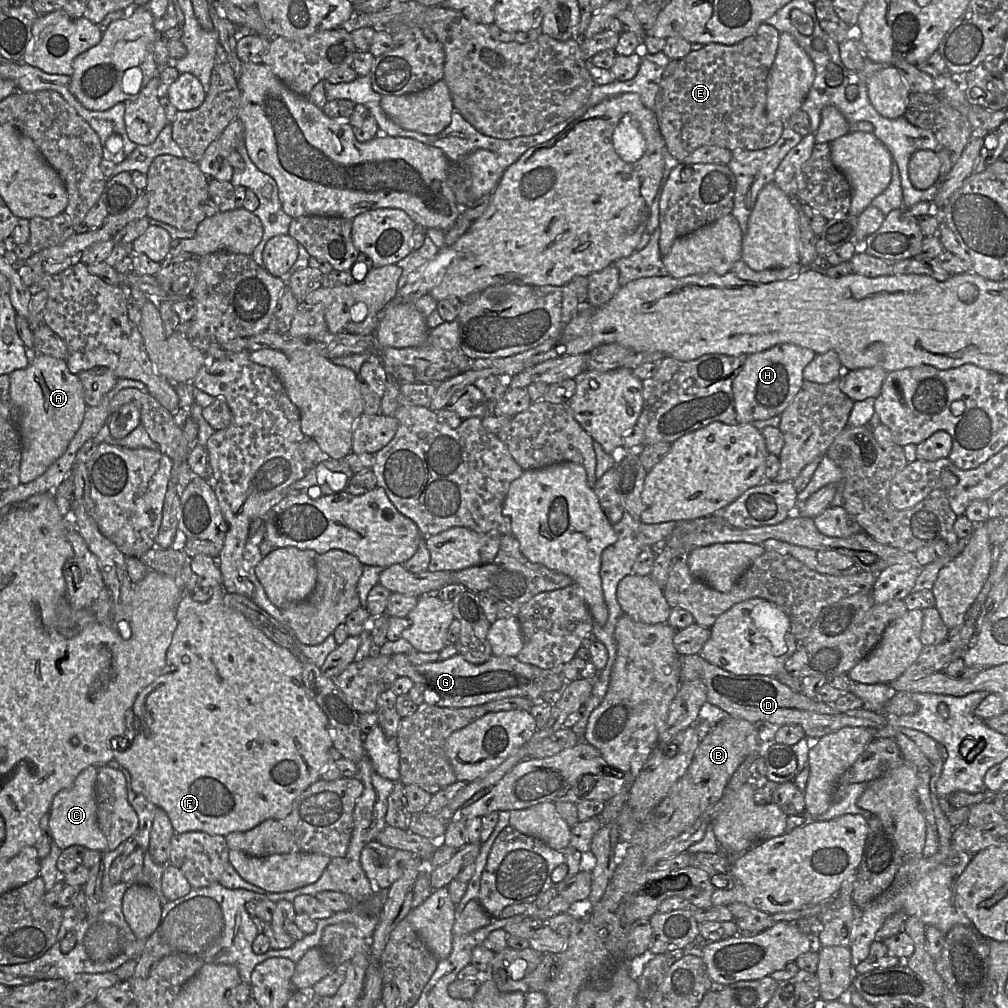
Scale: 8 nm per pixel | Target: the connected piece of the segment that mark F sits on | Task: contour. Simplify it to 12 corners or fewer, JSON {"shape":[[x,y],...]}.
{"shape":[[180,600],[114,760],[176,833],[285,818],[333,743],[298,657]]}

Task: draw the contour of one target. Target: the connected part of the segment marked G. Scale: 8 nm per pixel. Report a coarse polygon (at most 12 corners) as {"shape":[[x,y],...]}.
{"shape":[[457,653],[415,665],[391,655],[389,668],[424,685],[439,707],[508,697],[555,700],[558,669],[512,656],[477,665]]}

